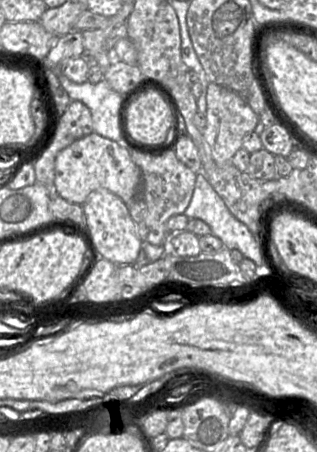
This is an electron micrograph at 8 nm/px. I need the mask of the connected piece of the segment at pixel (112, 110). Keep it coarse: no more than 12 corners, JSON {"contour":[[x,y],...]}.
{"contour":[[58,79],[71,101],[89,108],[94,132],[124,145],[125,93]]}

